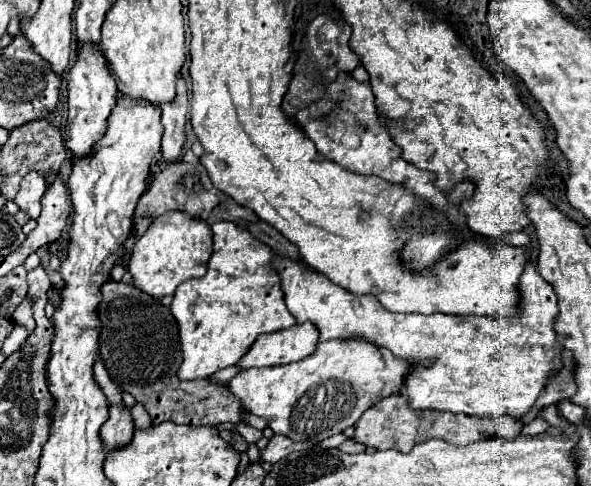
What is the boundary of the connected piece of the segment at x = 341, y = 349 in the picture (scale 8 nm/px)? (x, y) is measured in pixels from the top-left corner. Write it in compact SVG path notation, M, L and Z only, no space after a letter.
M331 339L317 345L315 353L303 361L287 363L281 367L263 367L263 369L243 369L231 381L229 389L237 395L243 407L259 417L269 421L269 427L277 435L285 435L293 441L323 441L335 433L343 433L343 429L351 427L363 411L379 403L381 399L399 393L403 385L403 377L407 377L411 365L405 359L391 355L385 347L377 347L363 339Z

